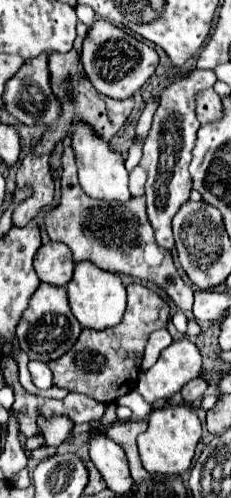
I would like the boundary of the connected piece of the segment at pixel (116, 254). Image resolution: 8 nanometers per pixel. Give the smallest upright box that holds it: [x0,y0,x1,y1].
[46,147,200,335]

